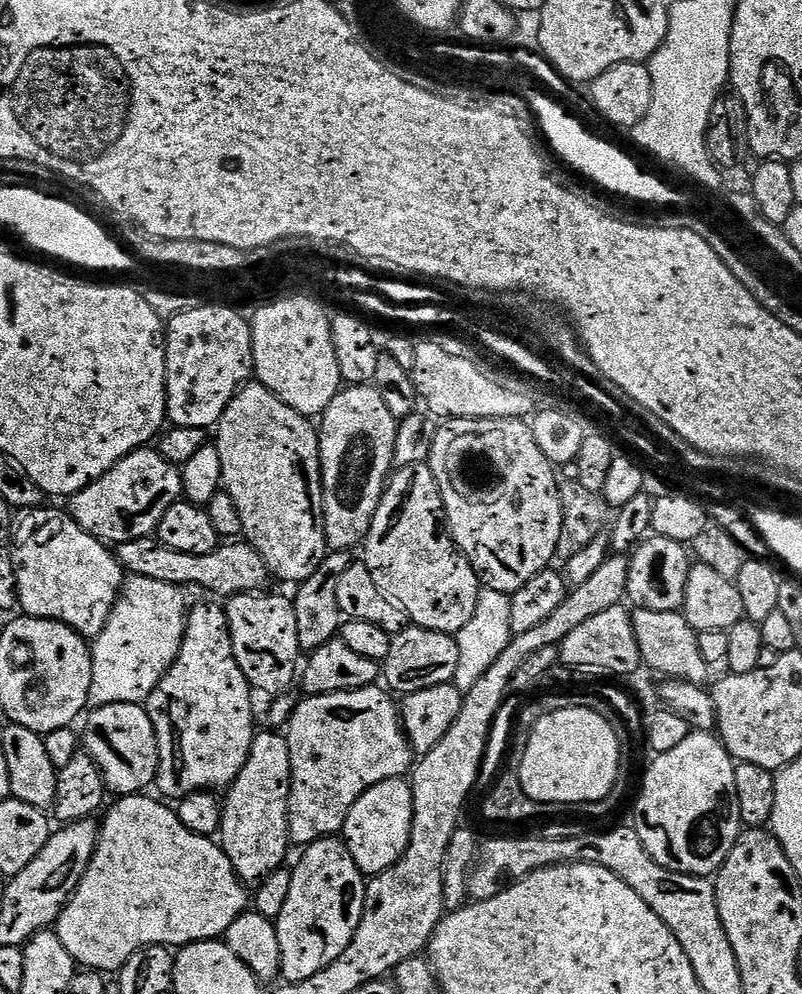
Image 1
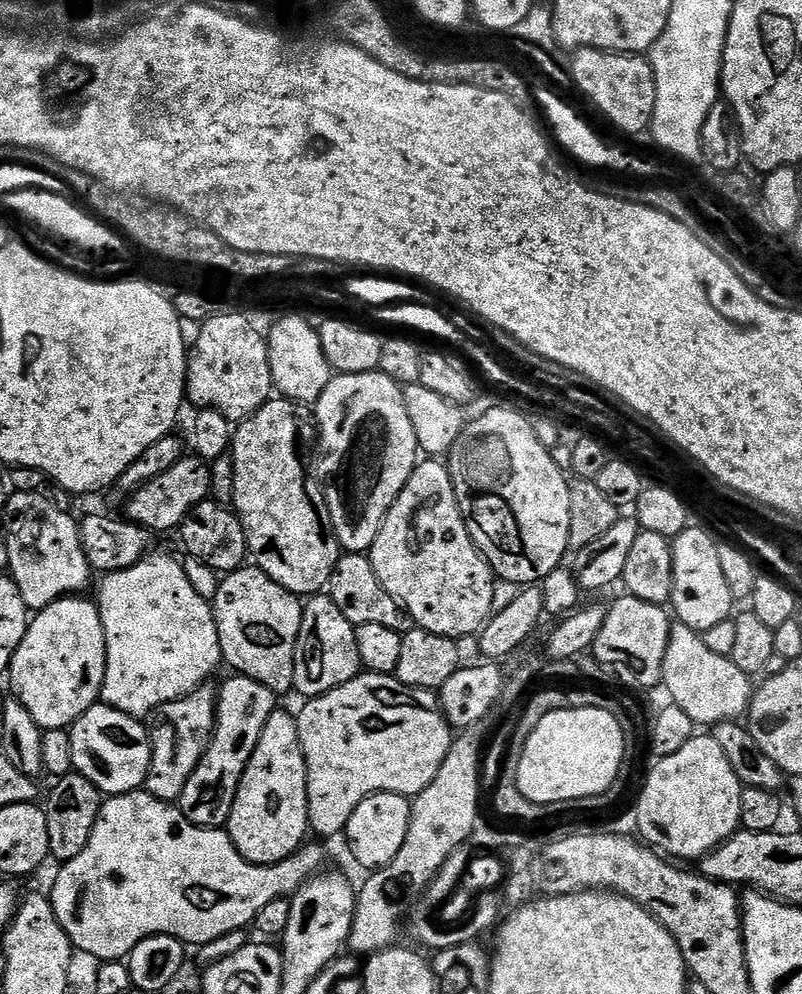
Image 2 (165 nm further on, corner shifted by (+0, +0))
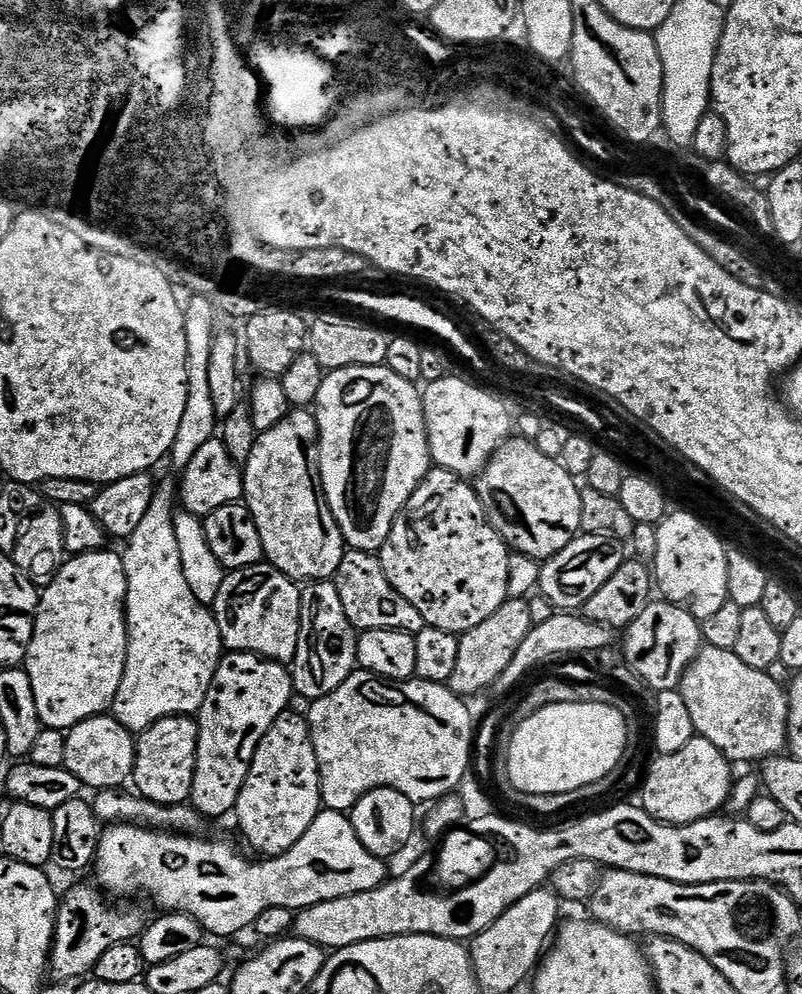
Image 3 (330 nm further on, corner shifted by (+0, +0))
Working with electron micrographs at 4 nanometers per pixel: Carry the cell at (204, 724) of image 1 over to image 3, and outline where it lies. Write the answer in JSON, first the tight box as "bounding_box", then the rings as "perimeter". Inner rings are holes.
{"bounding_box":[131,716,199,804],"perimeter":[[[171,716],[154,722],[136,740],[136,761],[131,783],[139,795],[159,804],[188,804],[196,769],[199,723],[192,716]]]}

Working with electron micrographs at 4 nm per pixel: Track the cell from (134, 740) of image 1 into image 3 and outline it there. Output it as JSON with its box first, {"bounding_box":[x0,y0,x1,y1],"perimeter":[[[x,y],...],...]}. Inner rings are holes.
{"bounding_box":[64,714,136,790],"perimeter":[[[111,714],[86,718],[66,732],[64,767],[78,778],[85,789],[120,790],[131,781],[136,761],[136,740]]]}

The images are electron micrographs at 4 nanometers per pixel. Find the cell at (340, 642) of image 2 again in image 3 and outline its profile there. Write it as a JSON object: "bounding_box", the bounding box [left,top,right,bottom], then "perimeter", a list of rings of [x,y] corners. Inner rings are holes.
{"bounding_box":[290,580,357,702],"perimeter":[[[318,580],[303,585],[300,593],[300,633],[298,634],[298,650],[296,657],[290,661],[292,686],[297,697],[305,696],[308,702],[318,698],[326,698],[346,678],[350,678],[357,671],[356,637],[357,629],[353,628],[350,618],[346,618],[346,609],[342,606],[342,598],[338,598],[338,590],[332,580]]]}

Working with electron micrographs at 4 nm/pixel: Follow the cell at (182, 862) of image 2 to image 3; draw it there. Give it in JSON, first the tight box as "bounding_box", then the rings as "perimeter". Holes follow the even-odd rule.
{"bounding_box":[94,810,390,936],"perimeter":[[[321,810],[314,818],[314,822],[310,826],[310,830],[306,830],[306,834],[302,834],[302,838],[298,842],[294,842],[294,846],[290,846],[290,850],[286,850],[286,854],[275,858],[257,859],[257,864],[252,860],[247,860],[244,856],[239,856],[234,849],[228,844],[223,844],[220,840],[199,840],[201,837],[196,834],[173,834],[163,830],[154,828],[139,828],[133,824],[114,824],[103,829],[100,845],[96,851],[96,859],[94,861],[94,873],[96,872],[95,883],[99,885],[105,893],[116,896],[136,896],[139,892],[145,892],[148,896],[156,896],[156,904],[165,913],[184,912],[190,918],[194,918],[204,927],[205,933],[216,936],[236,936],[243,928],[251,929],[255,925],[258,914],[271,908],[290,908],[293,910],[303,910],[310,906],[318,906],[318,902],[330,902],[334,898],[342,898],[350,894],[362,894],[369,892],[378,887],[389,879],[390,872],[384,869],[385,861],[381,857],[370,854],[366,850],[366,846],[362,846],[362,838],[358,838],[358,834],[354,830],[351,819],[343,812],[329,812]]]}

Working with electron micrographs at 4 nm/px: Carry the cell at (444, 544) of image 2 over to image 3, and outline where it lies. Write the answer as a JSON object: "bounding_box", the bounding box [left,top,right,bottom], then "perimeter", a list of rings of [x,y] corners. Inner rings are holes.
{"bounding_box":[378,467,510,634],"perimeter":[[[433,467],[414,490],[378,553],[390,586],[411,602],[429,628],[463,634],[509,600],[510,549],[465,477]]]}

